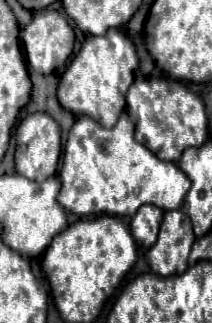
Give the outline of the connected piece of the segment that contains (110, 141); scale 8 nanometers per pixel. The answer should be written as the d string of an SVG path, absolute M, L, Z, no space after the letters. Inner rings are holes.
M122 113L110 129L92 117L78 117L70 129L58 177L62 182L58 203L76 215L132 217L146 203L172 211L180 209L190 189L186 173L176 163L158 159L134 139L134 123L128 113Z

